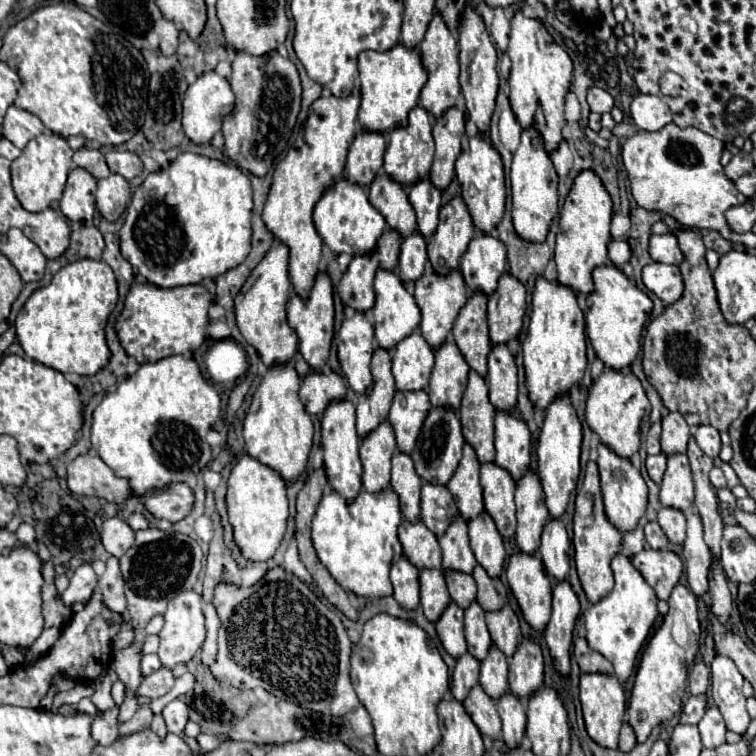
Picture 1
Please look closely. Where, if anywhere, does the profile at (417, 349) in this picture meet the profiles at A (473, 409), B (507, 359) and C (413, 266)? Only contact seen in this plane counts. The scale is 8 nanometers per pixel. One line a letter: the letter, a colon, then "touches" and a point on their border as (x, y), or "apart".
A: apart
B: apart
C: apart

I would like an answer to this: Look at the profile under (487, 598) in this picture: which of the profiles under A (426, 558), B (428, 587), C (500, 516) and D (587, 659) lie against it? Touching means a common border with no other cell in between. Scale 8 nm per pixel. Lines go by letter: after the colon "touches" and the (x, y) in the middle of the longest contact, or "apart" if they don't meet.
A: apart
B: apart
C: apart
D: apart

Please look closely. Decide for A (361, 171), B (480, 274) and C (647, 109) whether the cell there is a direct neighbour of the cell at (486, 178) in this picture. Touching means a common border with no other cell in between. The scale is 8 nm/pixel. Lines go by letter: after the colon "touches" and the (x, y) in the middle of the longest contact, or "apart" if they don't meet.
A: apart
B: touches (484, 232)
C: apart

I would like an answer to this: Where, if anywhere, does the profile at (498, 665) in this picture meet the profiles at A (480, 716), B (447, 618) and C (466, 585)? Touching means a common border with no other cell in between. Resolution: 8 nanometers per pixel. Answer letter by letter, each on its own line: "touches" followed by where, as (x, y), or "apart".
A: touches (486, 691)
B: apart
C: apart

